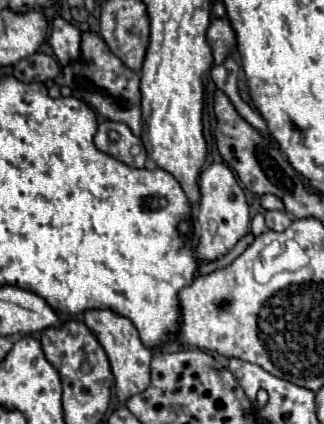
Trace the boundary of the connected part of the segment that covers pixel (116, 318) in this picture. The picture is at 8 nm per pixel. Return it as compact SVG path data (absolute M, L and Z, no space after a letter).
M104 308L104 310L86 310L82 314L82 320L92 330L92 334L98 338L98 342L102 344L102 348L106 350L106 354L110 358L110 366L112 366L112 374L116 378L116 392L118 392L120 402L126 402L130 396L144 392L150 384L152 350L142 344L134 324L128 318L116 314L108 308Z

